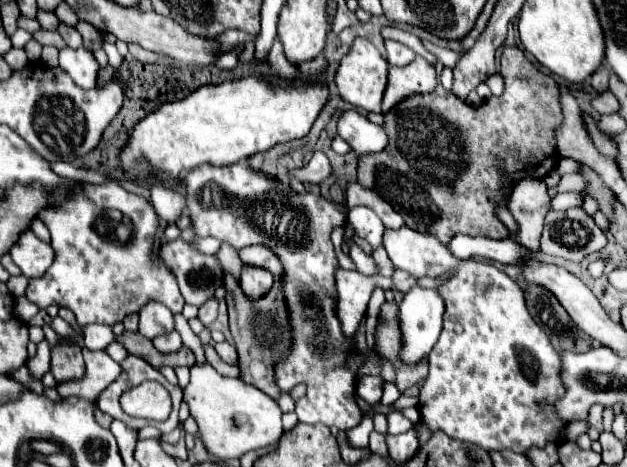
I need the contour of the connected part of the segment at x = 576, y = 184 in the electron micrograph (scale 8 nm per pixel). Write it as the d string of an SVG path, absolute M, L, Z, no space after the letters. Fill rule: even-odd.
M572 172L572 174L564 174L560 178L560 184L556 188L548 188L548 196L554 198L556 194L560 192L570 192L570 190L584 190L586 188L586 180L578 174L578 172Z

